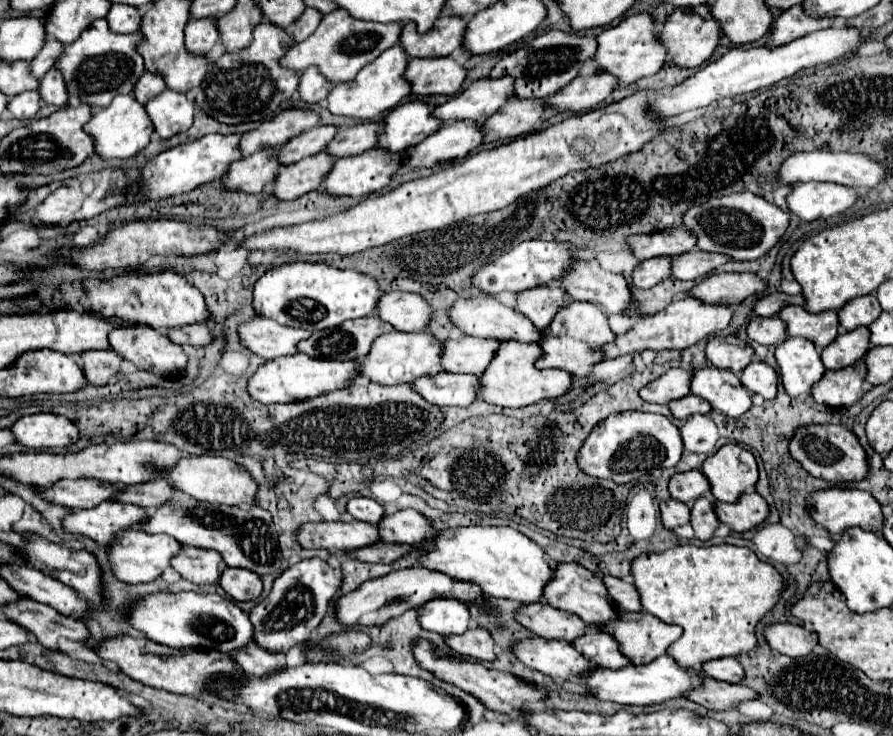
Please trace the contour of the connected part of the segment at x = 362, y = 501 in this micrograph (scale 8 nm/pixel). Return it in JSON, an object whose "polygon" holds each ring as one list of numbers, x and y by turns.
{"polygon":[[354,497,348,501,348,513,354,519,366,521,366,523,380,523,380,519,384,517,384,507,380,503,376,503,374,499]]}

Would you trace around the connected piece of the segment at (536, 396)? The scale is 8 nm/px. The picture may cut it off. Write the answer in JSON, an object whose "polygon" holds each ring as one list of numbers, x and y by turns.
{"polygon":[[502,341,498,357,490,363,490,369,482,375,482,399,500,407,528,407,542,399,556,399,572,389,572,375,560,369,536,369,536,361,542,357,540,345,518,345,518,341]]}

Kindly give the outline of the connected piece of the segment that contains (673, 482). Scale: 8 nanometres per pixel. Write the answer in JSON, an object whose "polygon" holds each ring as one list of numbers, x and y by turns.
{"polygon":[[700,471,676,473,670,479,670,495,672,495,672,499,682,501,682,503,696,501,698,497,706,495,708,491,710,491,710,483]]}

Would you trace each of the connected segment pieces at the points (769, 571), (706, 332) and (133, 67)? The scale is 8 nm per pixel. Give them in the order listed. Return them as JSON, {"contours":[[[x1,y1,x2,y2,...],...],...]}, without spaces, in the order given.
{"contours":[[[682,545,662,553,644,553,634,559,632,575,644,611,652,613,664,623,676,623,684,629,684,635,678,639,678,643,670,645,668,649,668,653,680,665,704,665,712,659,736,657,740,653,752,651,758,645,756,625,768,611,772,611,772,607,782,597,782,591,786,589,784,577,770,563,760,561,754,551,734,545]],[[680,297,674,303,670,303,664,311,660,311,656,315,648,315,644,319,638,319,636,325,628,333,618,335,614,345,610,345,610,349,606,349,606,359,622,357,628,353,640,353,644,349,652,349,652,351,678,349,678,351,682,351,682,349,698,343,700,339,714,337,716,333,728,329,732,315,734,315,734,311,728,305,702,303,696,297]],[[98,19,88,29,82,31,82,37,78,37,70,45,64,45,64,51,54,63,54,69,62,73,70,99,76,103,90,105,92,109,100,109,110,105,114,95,132,93,134,81,138,81,138,77,144,73,142,57,138,57,136,53,138,41,142,41,138,33,136,35,110,33,106,21]]]}

